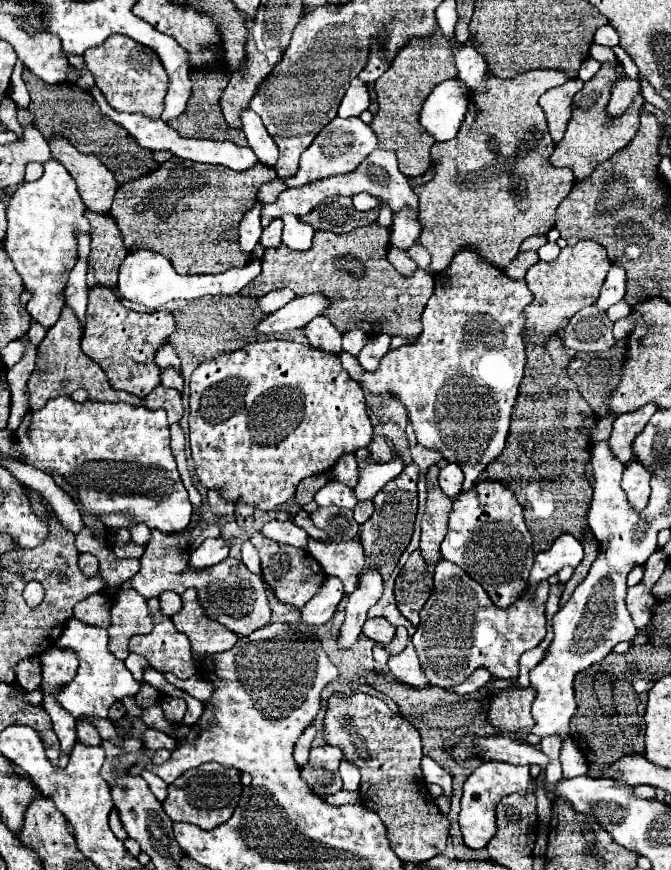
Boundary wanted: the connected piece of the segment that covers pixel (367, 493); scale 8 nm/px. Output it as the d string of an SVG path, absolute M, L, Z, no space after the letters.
M358 449L354 455L360 471L358 485L354 487L358 499L372 499L378 489L382 489L388 481L396 479L404 469L404 463L398 455L394 455L388 463L380 463L374 457L368 457L368 449Z

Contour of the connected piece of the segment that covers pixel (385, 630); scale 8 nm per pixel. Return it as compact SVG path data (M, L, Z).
M374 617L374 619L368 619L362 627L362 633L374 641L382 641L382 643L388 643L392 637L394 637L394 627L382 619L382 617Z

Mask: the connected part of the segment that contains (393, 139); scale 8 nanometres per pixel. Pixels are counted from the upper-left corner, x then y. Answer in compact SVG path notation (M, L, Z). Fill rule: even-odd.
M440 29L434 37L412 39L398 51L390 69L376 81L380 109L374 115L370 127L378 137L378 147L396 153L400 171L406 173L406 177L418 177L428 169L430 147L436 141L418 125L418 113L422 101L428 97L434 85L456 77L452 45L456 45L456 41L446 39Z

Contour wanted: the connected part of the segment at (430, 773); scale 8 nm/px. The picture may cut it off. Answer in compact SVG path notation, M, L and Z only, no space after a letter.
M422 757L422 769L426 769L426 781L430 783L438 783L444 789L444 795L450 797L452 795L452 779L450 775L430 757Z

